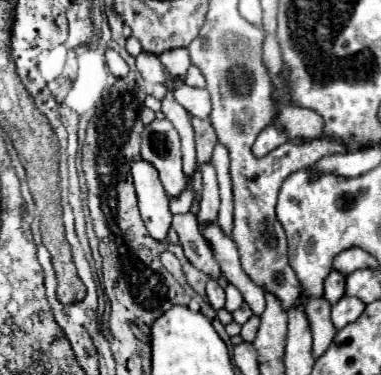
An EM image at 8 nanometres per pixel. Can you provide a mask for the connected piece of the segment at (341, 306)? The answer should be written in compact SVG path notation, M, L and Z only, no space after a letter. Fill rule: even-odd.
M343 296L337 304L331 306L331 322L337 330L341 330L343 326L347 326L349 322L355 322L361 312L363 312L365 304L357 298L349 298L349 296Z

